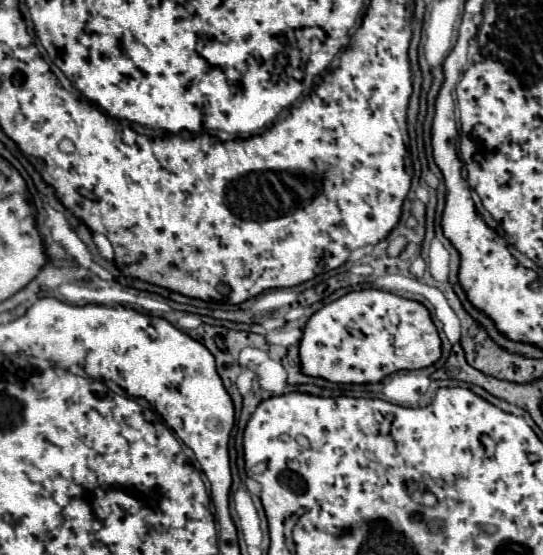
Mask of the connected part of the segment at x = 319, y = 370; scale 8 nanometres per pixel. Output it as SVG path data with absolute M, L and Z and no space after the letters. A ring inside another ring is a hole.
M357 290L315 312L301 338L301 366L309 376L341 384L381 382L397 370L427 368L441 356L441 340L429 310L385 290Z

